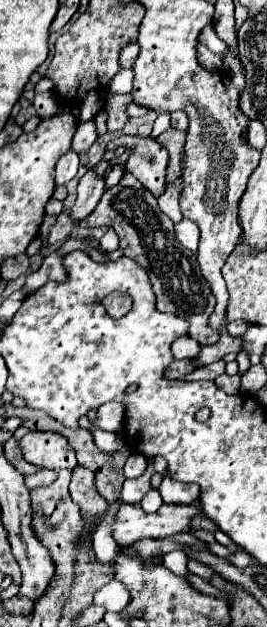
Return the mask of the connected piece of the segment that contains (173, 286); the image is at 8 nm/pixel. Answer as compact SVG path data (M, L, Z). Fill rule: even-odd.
M126 173L122 181L106 191L102 197L106 199L100 199L96 209L80 221L79 225L89 228L112 227L120 237L120 249L124 249L124 255L146 269L152 289L156 293L156 307L160 311L188 319L188 335L200 345L214 345L220 335L218 331L210 329L208 317L214 311L216 297L212 295L208 281L200 273L196 253L180 245L174 235L172 221L160 211L156 197L130 173Z

